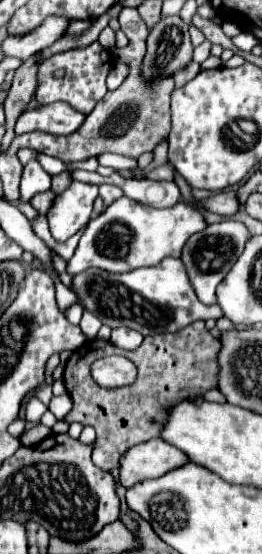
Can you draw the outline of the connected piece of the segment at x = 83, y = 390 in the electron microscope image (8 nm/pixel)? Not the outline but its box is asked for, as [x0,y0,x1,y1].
[64,322,220,470]

